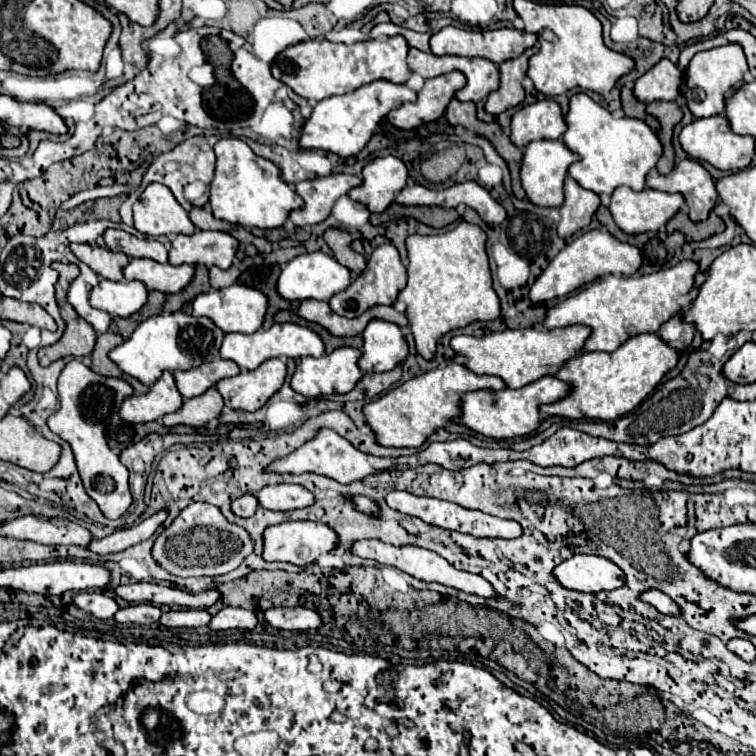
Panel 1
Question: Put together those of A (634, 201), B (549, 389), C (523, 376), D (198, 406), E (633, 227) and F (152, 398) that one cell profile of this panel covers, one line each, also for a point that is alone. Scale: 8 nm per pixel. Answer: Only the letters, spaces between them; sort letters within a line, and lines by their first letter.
A E
B
C
D
F

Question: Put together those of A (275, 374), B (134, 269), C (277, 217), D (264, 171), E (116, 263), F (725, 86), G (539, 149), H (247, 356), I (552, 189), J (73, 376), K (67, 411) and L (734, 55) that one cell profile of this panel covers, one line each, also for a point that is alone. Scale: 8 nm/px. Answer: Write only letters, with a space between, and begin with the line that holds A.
A
B
C D
E
F L
G I
H
J K

